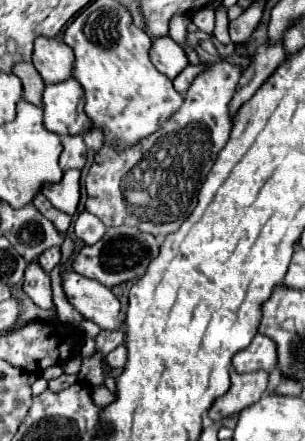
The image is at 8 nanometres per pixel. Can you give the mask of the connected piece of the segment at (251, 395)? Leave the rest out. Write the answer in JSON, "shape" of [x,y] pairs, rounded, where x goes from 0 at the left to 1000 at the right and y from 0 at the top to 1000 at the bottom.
{"shape":[[[761,841],[754,850],[761,873],[741,896],[702,909],[702,918],[682,932],[682,946],[708,959],[734,946],[780,941],[793,927],[813,918],[839,914],[866,891],[872,891],[872,868],[879,868],[879,846],[866,841],[833,841],[833,846],[774,846]]]}

